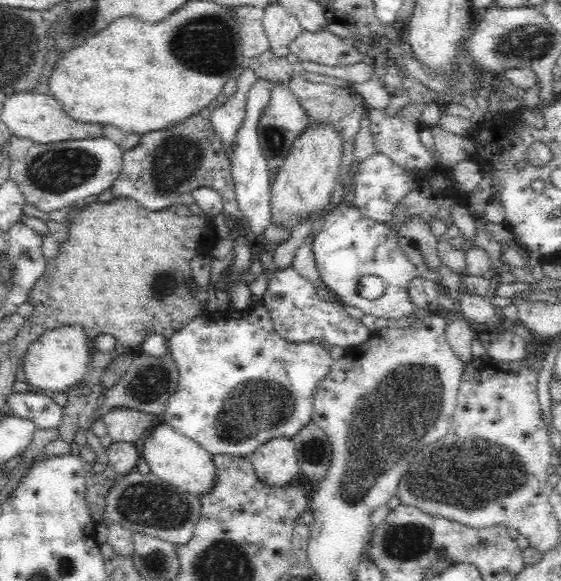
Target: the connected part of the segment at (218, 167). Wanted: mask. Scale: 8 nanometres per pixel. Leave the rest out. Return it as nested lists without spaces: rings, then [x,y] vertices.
[[[206,112],[197,113],[178,125],[140,134],[138,144],[130,150],[123,151],[121,173],[112,185],[114,197],[125,197],[137,200],[140,206],[150,210],[162,210],[171,204],[178,203],[184,192],[192,192],[196,188],[210,187],[217,190],[223,198],[224,216],[230,223],[230,233],[233,235],[232,248],[236,254],[231,264],[233,287],[229,296],[233,298],[232,314],[248,308],[250,289],[246,284],[238,282],[238,272],[248,270],[254,263],[252,244],[247,240],[248,228],[245,228],[242,211],[235,197],[235,182],[231,173],[231,162],[224,153],[222,141],[212,128]]]

